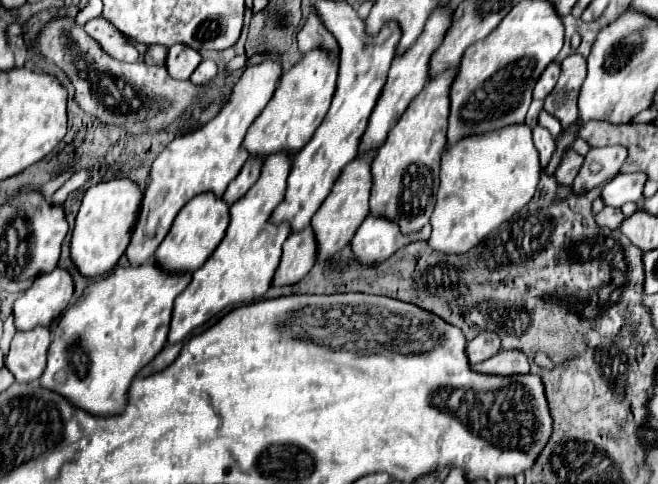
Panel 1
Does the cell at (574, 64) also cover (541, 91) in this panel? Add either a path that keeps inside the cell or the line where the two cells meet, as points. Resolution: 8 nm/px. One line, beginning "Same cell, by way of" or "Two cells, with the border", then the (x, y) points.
Two cells, with the border (544, 100), (547, 98), (547, 95), (549, 95), (549, 93), (553, 91), (555, 85), (557, 84), (559, 75), (561, 74), (560, 64)

